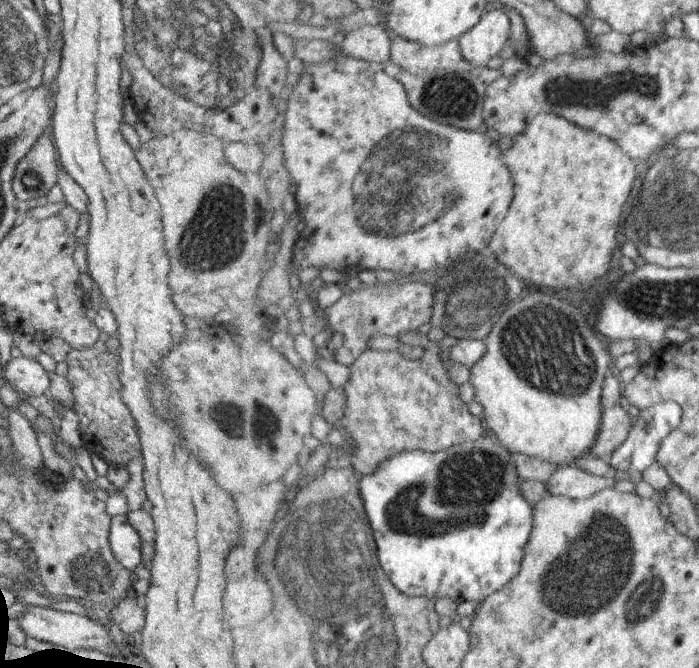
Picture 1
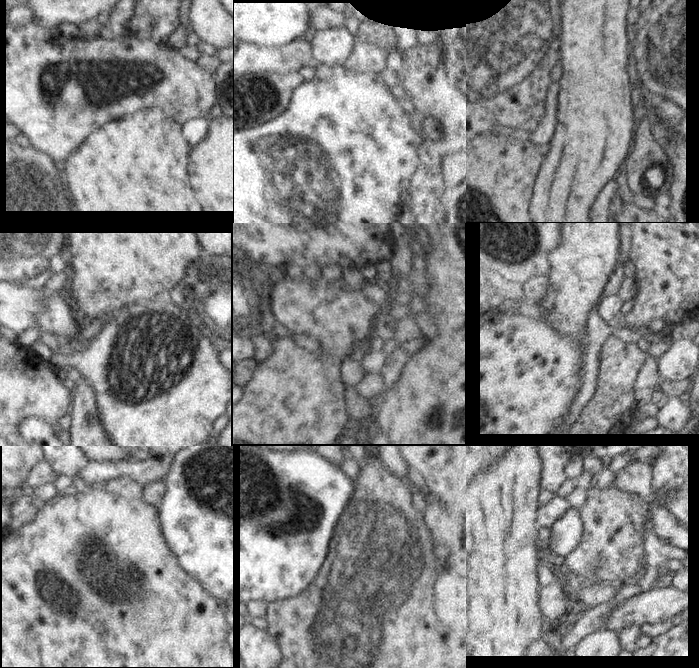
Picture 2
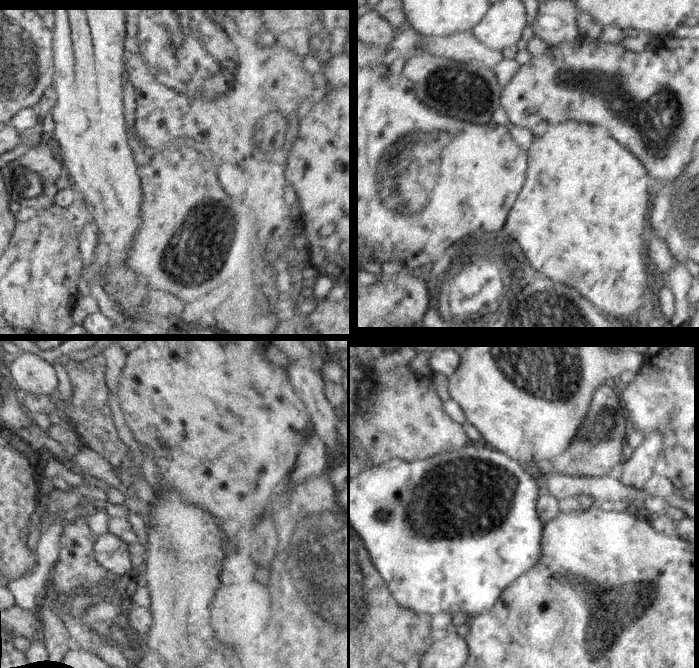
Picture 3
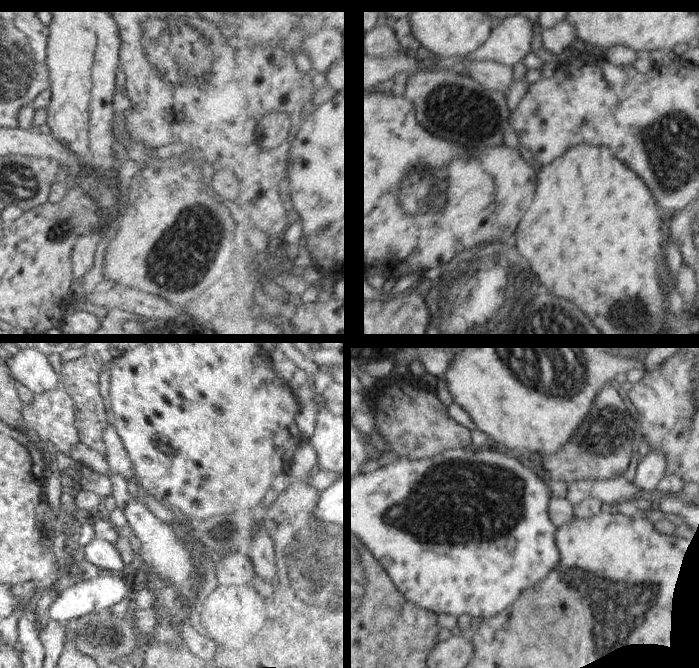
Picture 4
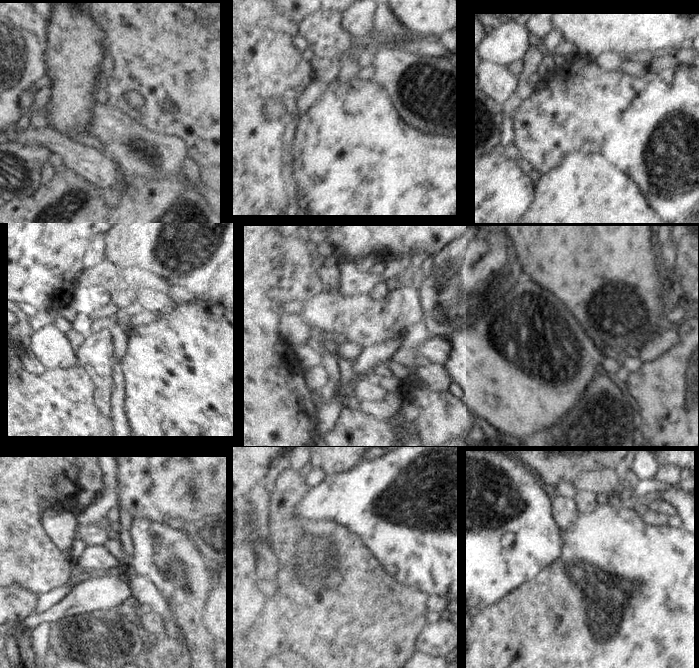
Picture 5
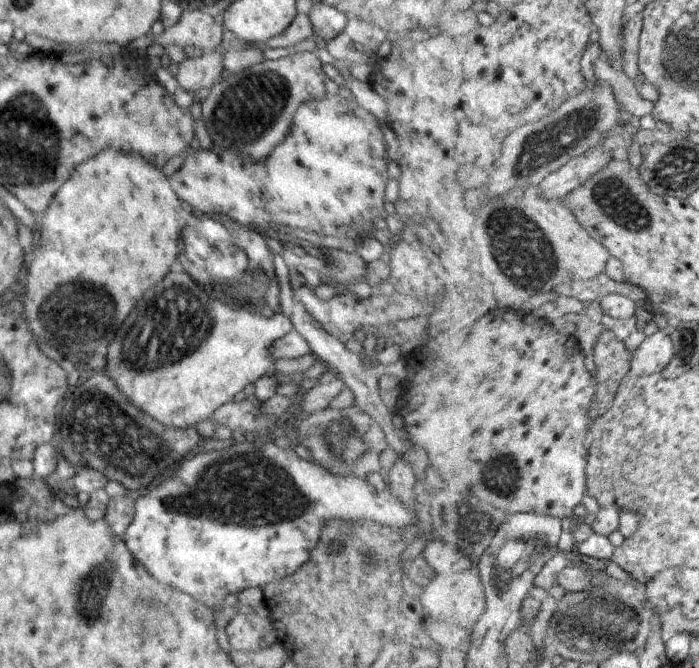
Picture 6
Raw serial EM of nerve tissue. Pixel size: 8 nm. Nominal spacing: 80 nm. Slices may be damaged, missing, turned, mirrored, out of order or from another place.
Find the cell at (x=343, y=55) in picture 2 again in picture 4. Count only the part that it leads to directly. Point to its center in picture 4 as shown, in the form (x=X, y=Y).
(x=382, y=42)

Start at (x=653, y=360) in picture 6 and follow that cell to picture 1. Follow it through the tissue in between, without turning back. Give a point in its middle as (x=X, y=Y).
(x=26, y=376)

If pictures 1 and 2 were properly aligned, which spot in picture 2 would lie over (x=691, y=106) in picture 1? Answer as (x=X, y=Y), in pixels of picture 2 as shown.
(x=13, y=94)

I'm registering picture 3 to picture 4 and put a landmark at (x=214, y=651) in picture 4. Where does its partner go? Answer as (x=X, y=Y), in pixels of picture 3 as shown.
(x=218, y=650)

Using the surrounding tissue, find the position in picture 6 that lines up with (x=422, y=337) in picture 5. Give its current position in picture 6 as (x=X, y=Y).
(x=287, y=334)

